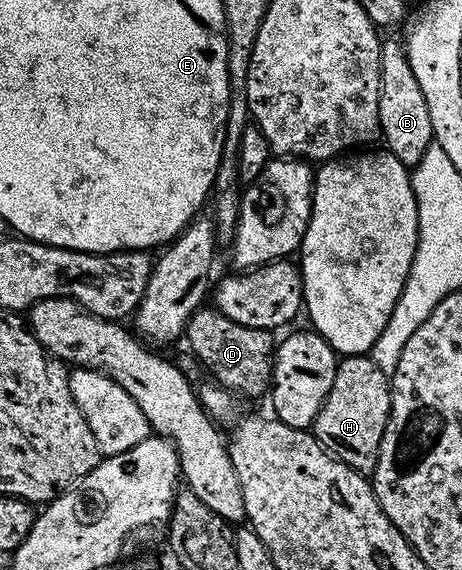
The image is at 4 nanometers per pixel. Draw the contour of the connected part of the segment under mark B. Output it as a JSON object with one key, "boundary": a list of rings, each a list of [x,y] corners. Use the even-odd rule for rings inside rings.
{"boundary":[[[381,41],[380,44],[380,99],[378,100],[378,116],[380,117],[379,137],[384,138],[383,145],[402,164],[415,168],[422,160],[426,148],[434,144],[432,125],[430,124],[430,108],[426,108],[426,96],[422,88],[418,88],[418,80],[414,80],[414,68],[410,68],[408,54],[404,50],[403,41]]]}

